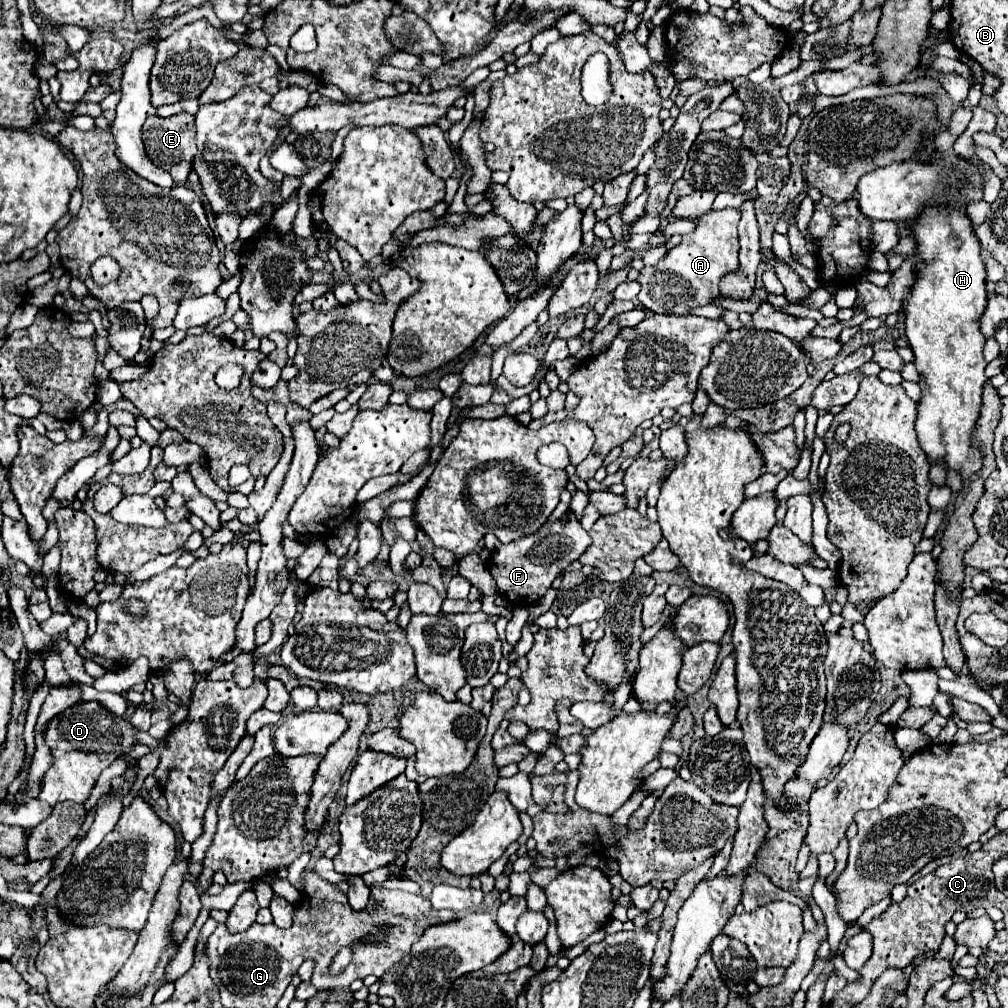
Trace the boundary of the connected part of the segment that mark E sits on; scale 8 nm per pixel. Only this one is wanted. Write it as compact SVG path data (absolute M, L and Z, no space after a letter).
M181 112L181 114L175 114L175 116L169 116L169 118L161 118L161 116L149 116L143 124L143 144L145 144L145 150L147 150L147 156L149 160L167 170L175 184L183 184L193 168L193 156L195 156L195 124L193 124L193 116L187 114L187 112Z

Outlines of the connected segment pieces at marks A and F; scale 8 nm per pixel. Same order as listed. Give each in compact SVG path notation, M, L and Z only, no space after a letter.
M725 208L717 212L707 212L695 218L695 230L685 234L681 242L671 248L655 266L645 266L639 272L641 292L637 294L639 306L653 314L691 314L693 308L707 306L715 298L721 296L719 280L729 274L737 272L739 266L739 240L737 240L737 224L739 224L739 210Z
M565 512L559 520L543 524L537 534L519 538L507 546L499 546L489 562L489 570L497 582L497 590L517 606L535 604L553 584L553 580L567 570L573 560L591 546L591 536L581 528L579 518L573 512Z

